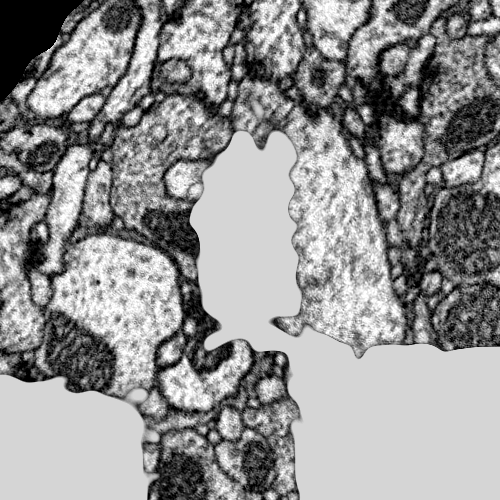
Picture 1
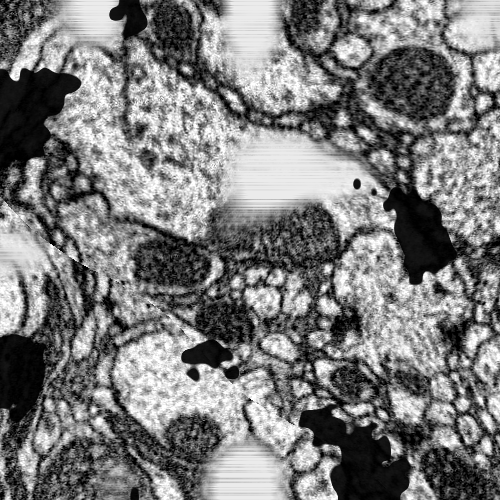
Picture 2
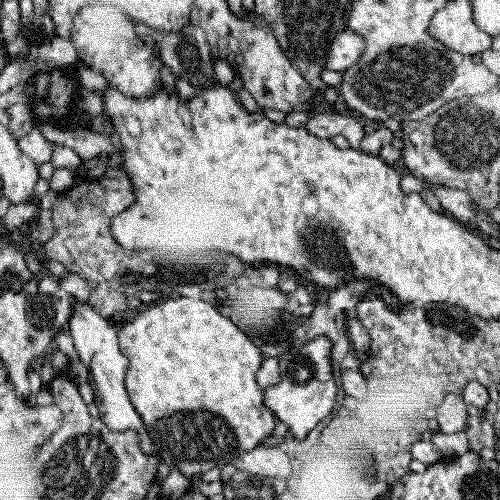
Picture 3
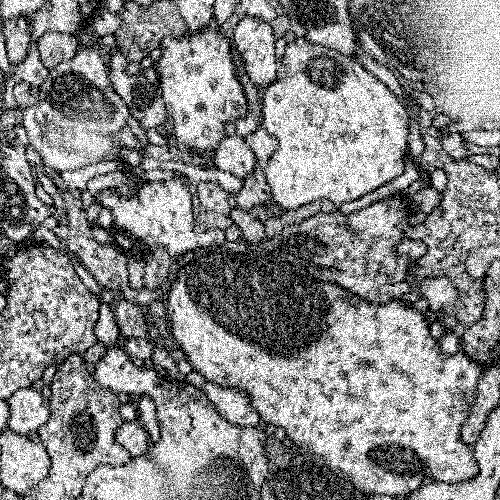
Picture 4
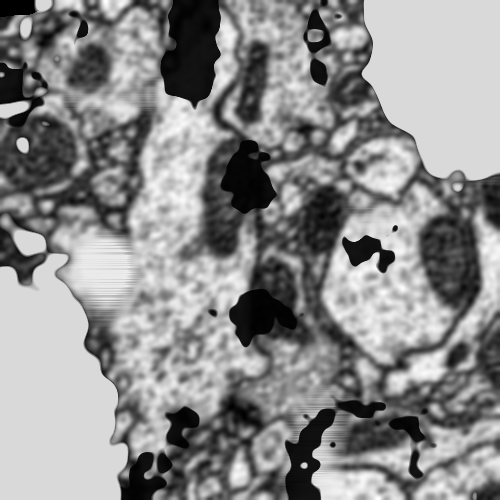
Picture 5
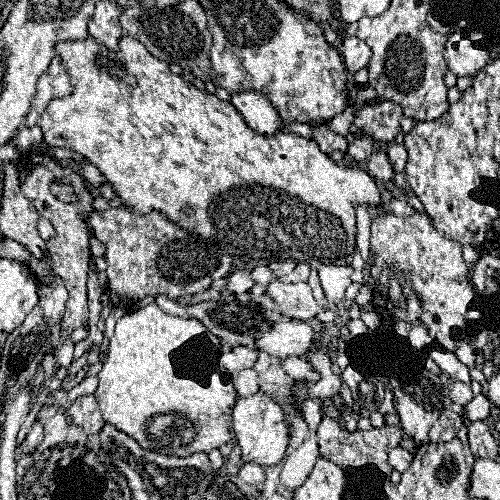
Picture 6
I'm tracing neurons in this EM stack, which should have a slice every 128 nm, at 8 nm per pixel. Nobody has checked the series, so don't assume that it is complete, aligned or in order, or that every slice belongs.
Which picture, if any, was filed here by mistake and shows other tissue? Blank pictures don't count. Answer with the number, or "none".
none

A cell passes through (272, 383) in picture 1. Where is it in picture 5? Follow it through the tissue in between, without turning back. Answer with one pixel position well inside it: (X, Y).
(295, 139)

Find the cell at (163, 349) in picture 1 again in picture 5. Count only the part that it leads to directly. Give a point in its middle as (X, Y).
(359, 198)

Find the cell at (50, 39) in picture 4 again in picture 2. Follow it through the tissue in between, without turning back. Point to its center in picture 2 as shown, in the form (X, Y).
(442, 413)

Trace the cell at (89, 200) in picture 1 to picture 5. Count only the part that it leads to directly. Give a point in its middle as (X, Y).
(348, 378)

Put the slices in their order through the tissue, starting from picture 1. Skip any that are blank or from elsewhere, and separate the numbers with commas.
1, 3, 5, 2, 6, 4

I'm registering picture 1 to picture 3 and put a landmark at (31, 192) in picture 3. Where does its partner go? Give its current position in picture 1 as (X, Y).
(136, 94)

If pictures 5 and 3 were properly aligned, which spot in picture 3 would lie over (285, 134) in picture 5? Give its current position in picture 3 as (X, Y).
(368, 323)

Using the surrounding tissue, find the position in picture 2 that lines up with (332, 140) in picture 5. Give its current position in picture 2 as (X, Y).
(304, 348)

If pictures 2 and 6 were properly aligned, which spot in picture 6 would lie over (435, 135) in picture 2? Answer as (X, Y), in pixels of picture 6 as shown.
(418, 120)

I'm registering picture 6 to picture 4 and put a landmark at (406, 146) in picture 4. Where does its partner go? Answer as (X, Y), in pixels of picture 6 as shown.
(103, 359)

